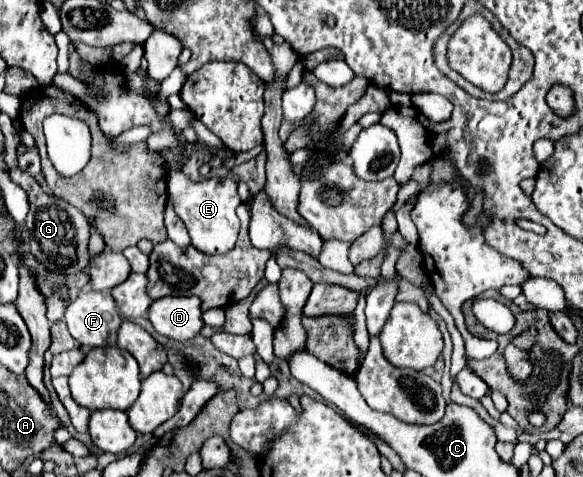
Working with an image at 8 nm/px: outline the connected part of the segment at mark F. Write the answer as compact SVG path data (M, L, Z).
M82 291L66 309L66 325L72 337L86 349L116 345L122 317L110 293Z

